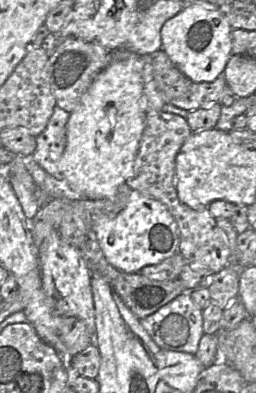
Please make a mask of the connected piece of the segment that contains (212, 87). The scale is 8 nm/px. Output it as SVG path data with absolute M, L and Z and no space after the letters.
M162 48L149 54L154 80L166 103L188 112L221 103L227 86L224 73L211 82L194 82L174 65Z

